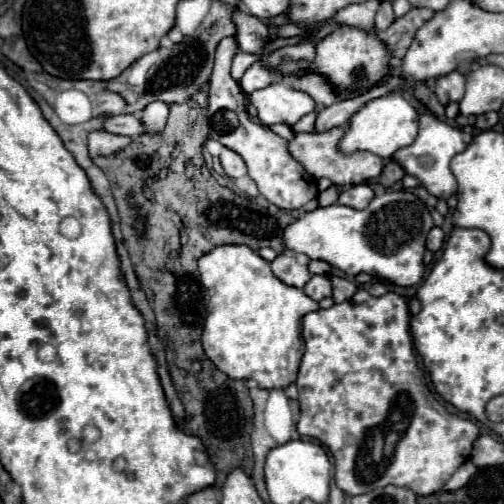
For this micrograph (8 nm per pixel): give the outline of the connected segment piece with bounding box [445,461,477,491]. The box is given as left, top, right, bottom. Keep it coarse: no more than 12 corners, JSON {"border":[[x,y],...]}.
{"border":[[465,461],[445,489],[461,489],[477,471],[471,461]]}

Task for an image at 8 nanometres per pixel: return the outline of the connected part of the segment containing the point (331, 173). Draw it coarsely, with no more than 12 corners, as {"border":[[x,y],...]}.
{"border":[[343,127],[297,133],[289,151],[339,187],[379,177],[383,159],[339,153]]}

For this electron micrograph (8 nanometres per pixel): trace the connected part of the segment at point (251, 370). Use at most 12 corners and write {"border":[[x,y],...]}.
{"border":[[247,245],[199,259],[205,355],[285,389],[317,301]]}

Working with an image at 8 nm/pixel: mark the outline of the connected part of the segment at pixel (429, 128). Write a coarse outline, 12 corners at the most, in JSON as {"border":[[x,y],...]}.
{"border":[[419,113],[419,135],[393,161],[435,197],[457,181],[449,161],[473,135]]}

